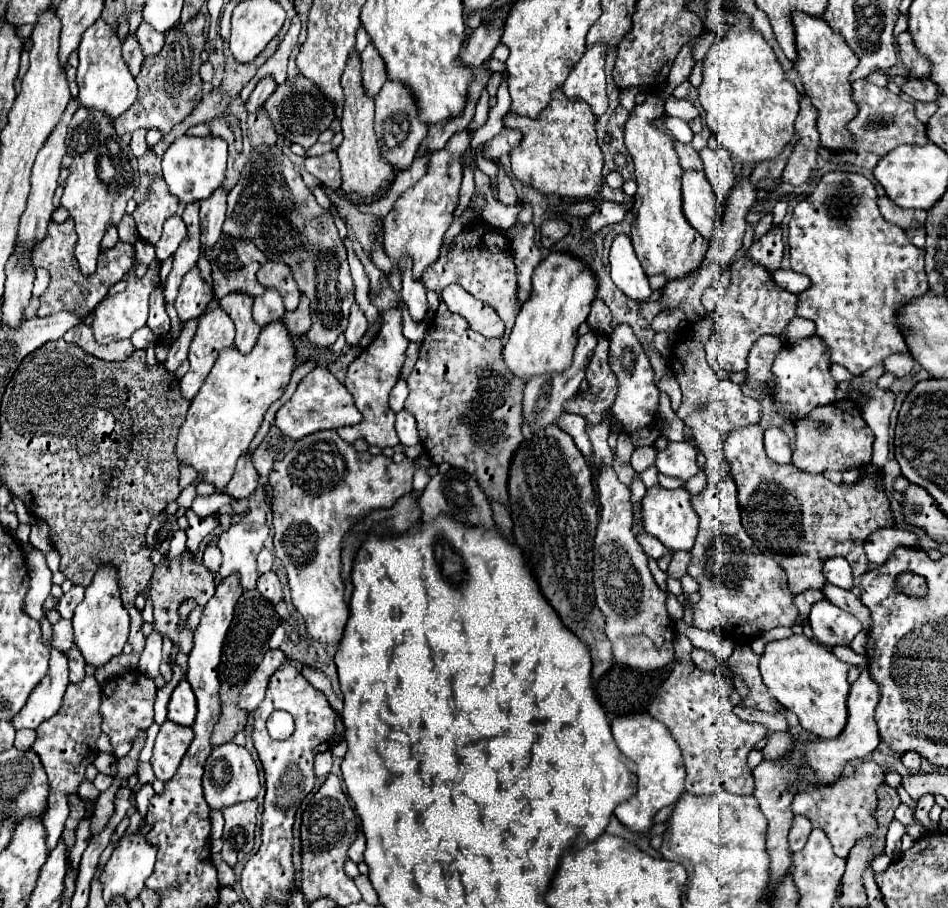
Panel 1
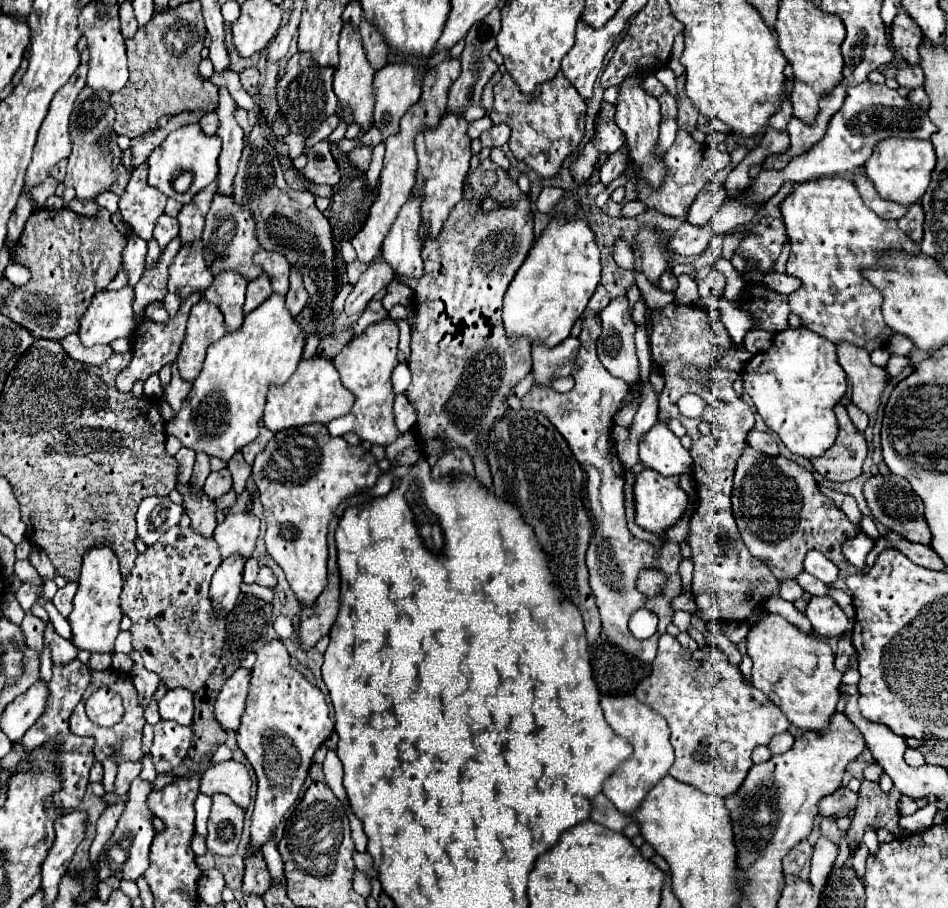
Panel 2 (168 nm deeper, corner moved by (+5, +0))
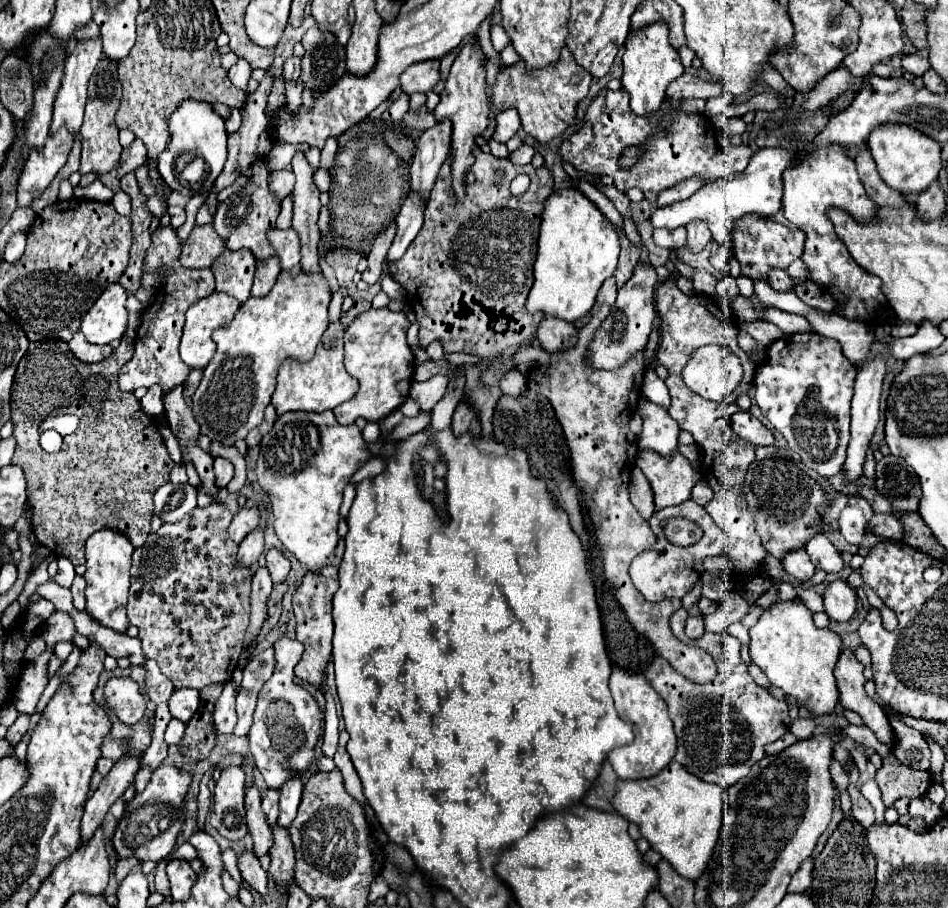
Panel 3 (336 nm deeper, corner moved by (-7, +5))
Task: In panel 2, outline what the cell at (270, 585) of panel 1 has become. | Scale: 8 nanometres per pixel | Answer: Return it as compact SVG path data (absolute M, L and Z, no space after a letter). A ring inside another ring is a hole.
M262 566L260 572L258 572L258 578L256 578L256 584L266 586L266 588L274 588L274 586L276 586L276 576L274 576L274 572L272 572L268 566Z

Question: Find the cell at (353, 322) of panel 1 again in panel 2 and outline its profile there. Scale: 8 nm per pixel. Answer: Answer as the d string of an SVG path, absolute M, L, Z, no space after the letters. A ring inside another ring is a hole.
M380 256L376 262L368 266L368 270L360 276L360 280L354 284L350 296L346 298L346 314L356 316L364 310L364 306L390 282L394 280L394 270L390 270L390 264Z

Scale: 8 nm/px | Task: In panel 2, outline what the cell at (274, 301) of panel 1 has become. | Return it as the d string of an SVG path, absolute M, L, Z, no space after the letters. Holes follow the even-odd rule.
M260 274L258 278L248 282L248 290L246 290L246 304L244 304L244 312L252 312L256 306L260 306L268 296L272 294L270 288L270 278L268 274Z

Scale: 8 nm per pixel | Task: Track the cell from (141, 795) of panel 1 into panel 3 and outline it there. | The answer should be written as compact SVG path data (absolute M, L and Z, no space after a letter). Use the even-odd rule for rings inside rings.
M160 765L158 769L152 771L152 779L148 781L142 795L136 795L132 801L126 803L126 809L134 809L134 811L130 811L126 817L120 819L116 833L112 837L112 845L114 845L120 859L134 855L140 861L158 863L160 859L164 859L174 849L180 827L186 819L184 795L188 791L190 781L192 781L190 773L184 773L176 767ZM146 809L154 809L154 815L150 815Z

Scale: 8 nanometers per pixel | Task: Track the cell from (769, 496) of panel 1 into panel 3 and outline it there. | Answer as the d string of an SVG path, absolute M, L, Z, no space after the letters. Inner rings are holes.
M756 447L756 459L746 471L744 495L750 513L756 521L756 531L764 549L782 559L786 553L804 547L816 535L832 535L834 529L818 511L828 507L826 491L810 477L794 459L786 457L778 447Z

